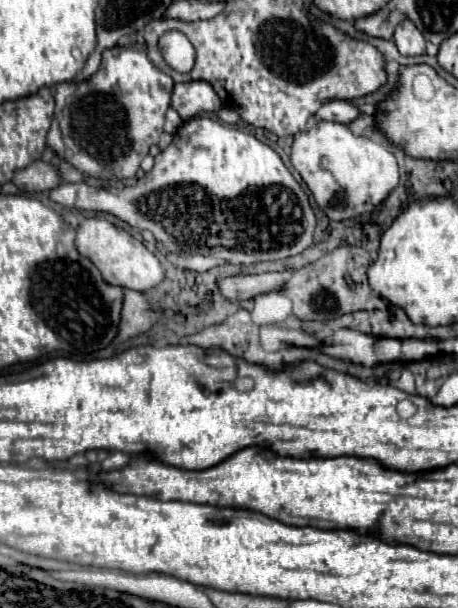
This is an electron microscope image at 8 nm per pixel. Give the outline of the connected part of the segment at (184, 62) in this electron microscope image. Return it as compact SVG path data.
M171 30L165 32L159 40L159 48L163 52L163 58L167 60L167 64L177 70L177 72L189 72L195 64L195 48L193 44L187 40L185 34Z

